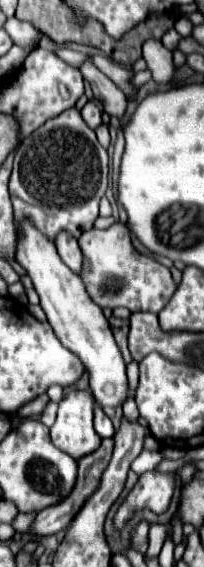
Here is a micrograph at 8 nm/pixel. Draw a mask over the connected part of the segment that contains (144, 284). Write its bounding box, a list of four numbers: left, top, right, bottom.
[79,222,175,314]

